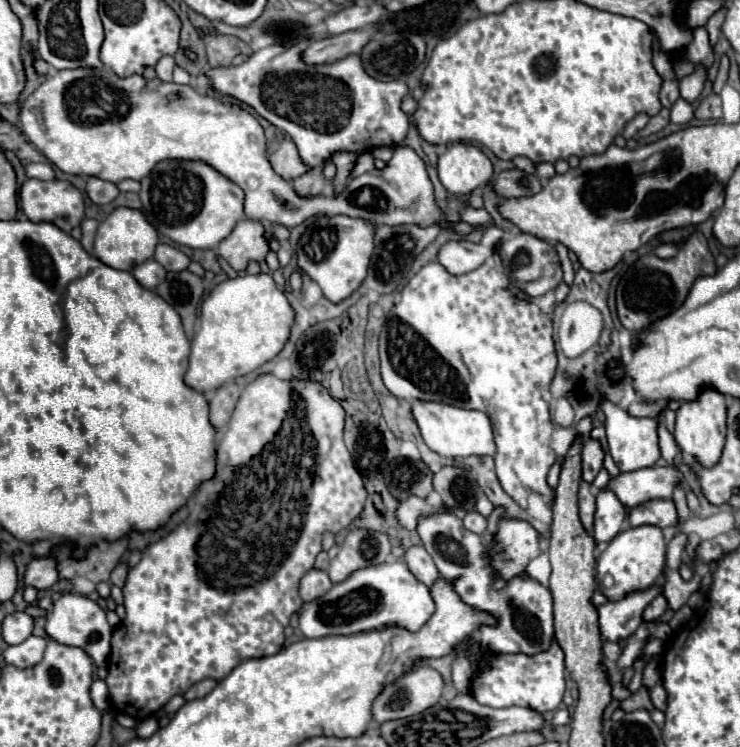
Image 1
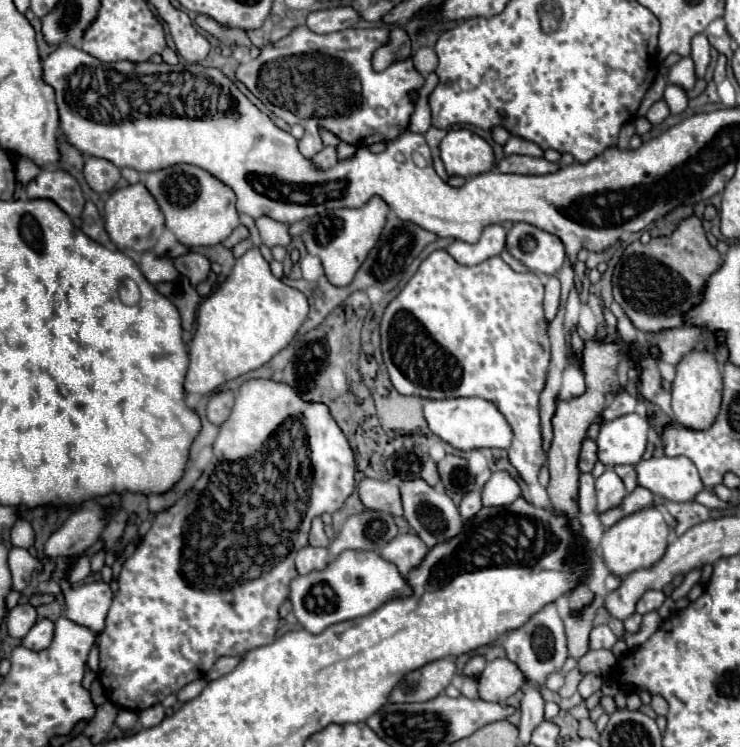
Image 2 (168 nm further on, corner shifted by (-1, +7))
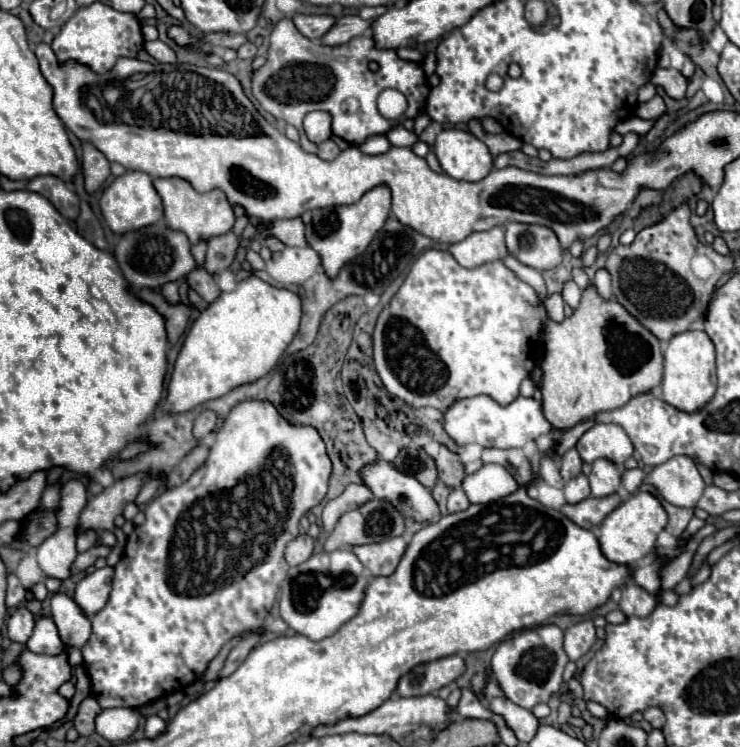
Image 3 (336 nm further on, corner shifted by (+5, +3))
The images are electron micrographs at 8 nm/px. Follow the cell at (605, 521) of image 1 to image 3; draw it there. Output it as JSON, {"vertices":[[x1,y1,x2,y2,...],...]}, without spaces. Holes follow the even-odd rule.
{"vertices":[[599,459,593,463,589,483,591,483,593,497,613,495,613,493,617,493,619,485,621,485,621,471,615,463,611,463,607,459]]}

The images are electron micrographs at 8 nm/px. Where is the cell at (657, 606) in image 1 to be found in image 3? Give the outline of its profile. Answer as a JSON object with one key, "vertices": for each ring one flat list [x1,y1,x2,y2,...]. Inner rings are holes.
{"vertices":[[625,585,623,597,619,601,619,609,627,617,647,617,657,607,657,601,651,593,641,589,639,585]]}

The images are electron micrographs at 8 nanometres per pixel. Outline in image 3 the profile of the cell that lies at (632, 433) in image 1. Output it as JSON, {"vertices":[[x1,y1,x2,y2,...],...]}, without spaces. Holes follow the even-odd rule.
{"vertices":[[597,423,579,439,577,451,585,463,607,459,615,465,623,465,631,457,633,445,621,425]]}

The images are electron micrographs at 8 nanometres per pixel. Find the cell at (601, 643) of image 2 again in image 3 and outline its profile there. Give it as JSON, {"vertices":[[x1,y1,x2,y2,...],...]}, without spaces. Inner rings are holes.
{"vertices":[[585,619,565,631,565,653,571,661,581,659,597,641,597,631,591,619]]}

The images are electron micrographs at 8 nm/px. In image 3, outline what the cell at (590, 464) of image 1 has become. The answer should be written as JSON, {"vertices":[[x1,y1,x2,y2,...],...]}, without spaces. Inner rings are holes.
{"vertices":[[569,449,569,451,561,457,559,465,561,465,561,477,563,477,563,481,569,481,569,479,573,479,573,477,577,477,577,475,581,473,583,461,581,461,577,449]]}

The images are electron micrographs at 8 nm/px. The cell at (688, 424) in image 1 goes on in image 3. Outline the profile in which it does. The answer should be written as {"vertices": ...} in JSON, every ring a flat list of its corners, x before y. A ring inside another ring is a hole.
{"vertices":[[685,331,675,335,665,351,665,375,661,383,663,399,675,409,681,409,683,413,695,413,697,409,703,409,713,399,715,389,717,389,715,349,707,333]]}

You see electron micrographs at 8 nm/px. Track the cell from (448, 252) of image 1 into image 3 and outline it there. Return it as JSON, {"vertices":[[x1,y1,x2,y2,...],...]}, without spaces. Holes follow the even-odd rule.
{"vertices":[[493,227,489,231,471,233,465,241,451,245,449,253,455,257,455,261,461,267,469,267,469,265,479,267,479,265,483,265,487,261,503,259,507,255,503,229]]}

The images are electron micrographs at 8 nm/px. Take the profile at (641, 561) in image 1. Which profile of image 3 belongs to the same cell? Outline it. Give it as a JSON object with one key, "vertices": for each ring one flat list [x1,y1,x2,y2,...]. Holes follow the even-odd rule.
{"vertices":[[645,491,633,493,613,513,609,513,605,517,605,521,601,523,601,527,599,527,601,551,609,561,613,561,617,565,629,565,633,561,639,561,649,551,655,549,657,535,665,529,665,525,667,525,667,513,661,507,659,499]]}

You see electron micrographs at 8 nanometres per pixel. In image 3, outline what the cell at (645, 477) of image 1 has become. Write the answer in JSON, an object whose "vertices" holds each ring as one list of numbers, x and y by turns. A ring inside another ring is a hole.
{"vertices":[[677,455,653,467,643,483,653,485,659,495,675,507,695,507,705,489,695,463,685,455]]}

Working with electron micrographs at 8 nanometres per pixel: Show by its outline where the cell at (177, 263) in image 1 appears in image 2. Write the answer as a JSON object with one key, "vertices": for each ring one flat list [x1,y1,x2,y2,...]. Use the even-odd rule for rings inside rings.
{"vertices":[[189,253,187,257,179,257,179,261,173,261,173,265,177,267,177,271,181,275,185,275,191,281,193,287,197,283,205,281,207,275,209,275,209,271,211,271,209,259,203,257,203,255,199,255,199,253]]}

